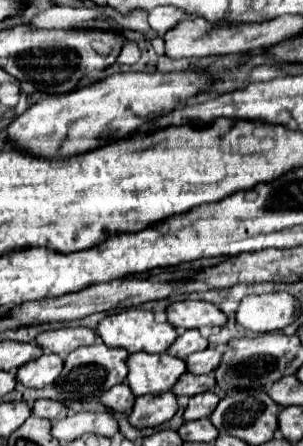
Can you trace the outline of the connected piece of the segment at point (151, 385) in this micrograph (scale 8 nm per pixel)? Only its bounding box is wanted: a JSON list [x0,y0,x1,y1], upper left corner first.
[128,353,186,395]

